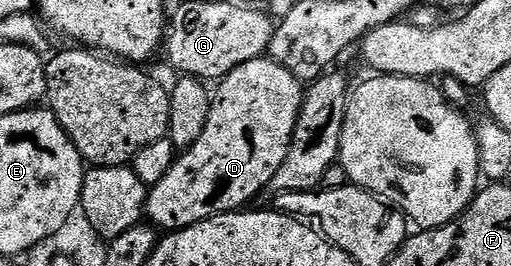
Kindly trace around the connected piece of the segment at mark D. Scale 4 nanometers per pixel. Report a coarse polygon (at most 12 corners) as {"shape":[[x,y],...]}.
{"shape":[[271,58],[219,81],[151,185],[157,229],[234,212],[286,162],[306,88]]}

